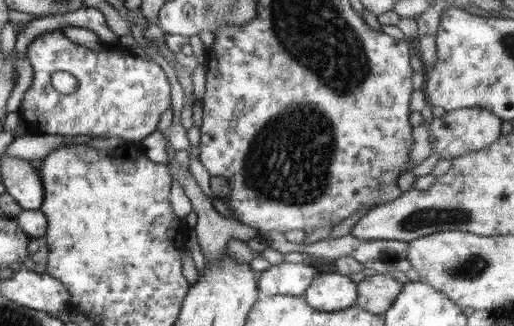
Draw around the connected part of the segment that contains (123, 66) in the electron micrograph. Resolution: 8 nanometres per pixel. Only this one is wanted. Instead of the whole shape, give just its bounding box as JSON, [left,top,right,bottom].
[18,31,171,143]

